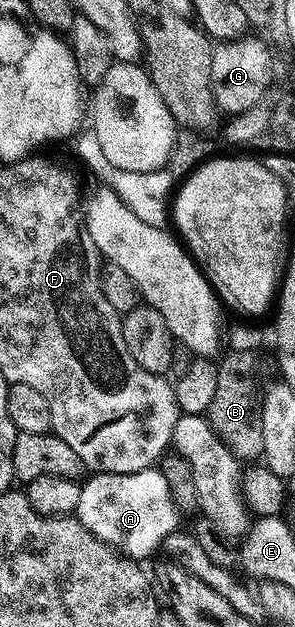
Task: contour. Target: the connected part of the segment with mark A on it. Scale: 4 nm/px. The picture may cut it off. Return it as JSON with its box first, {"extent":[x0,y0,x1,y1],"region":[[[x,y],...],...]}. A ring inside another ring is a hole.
{"extent":[74,467,178,559],"region":[[[156,467],[133,473],[92,473],[81,484],[74,516],[98,539],[137,559],[159,550],[166,535],[178,529],[178,510],[170,499],[170,487]]]}

